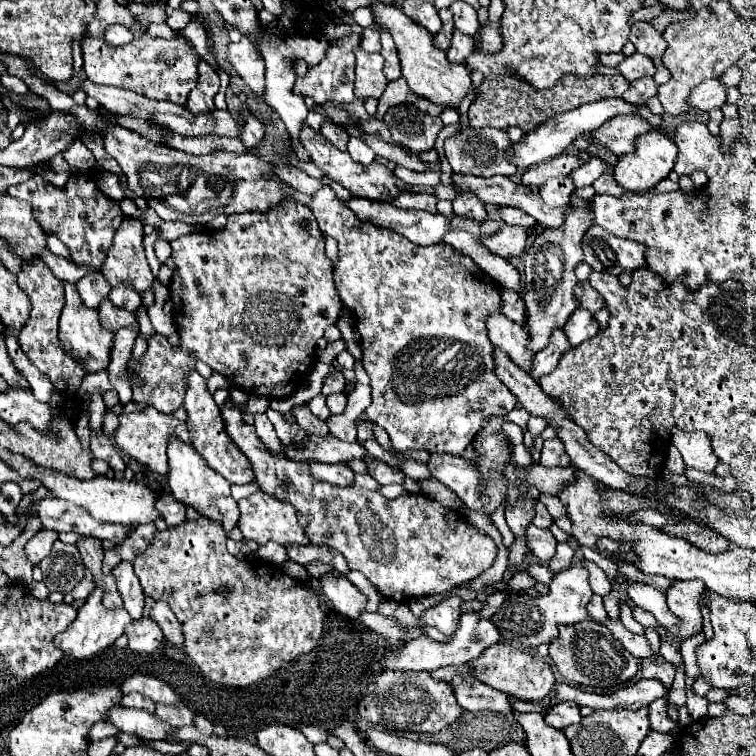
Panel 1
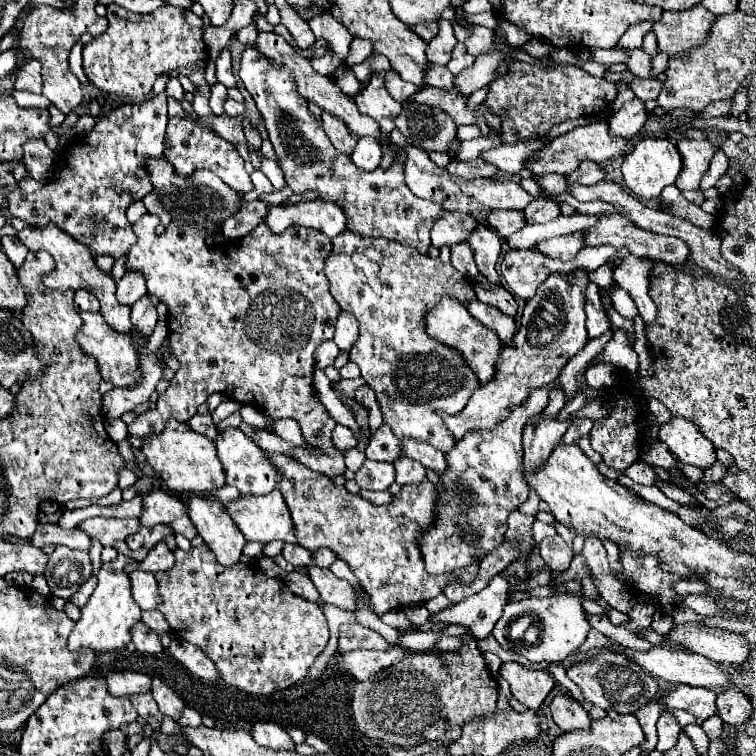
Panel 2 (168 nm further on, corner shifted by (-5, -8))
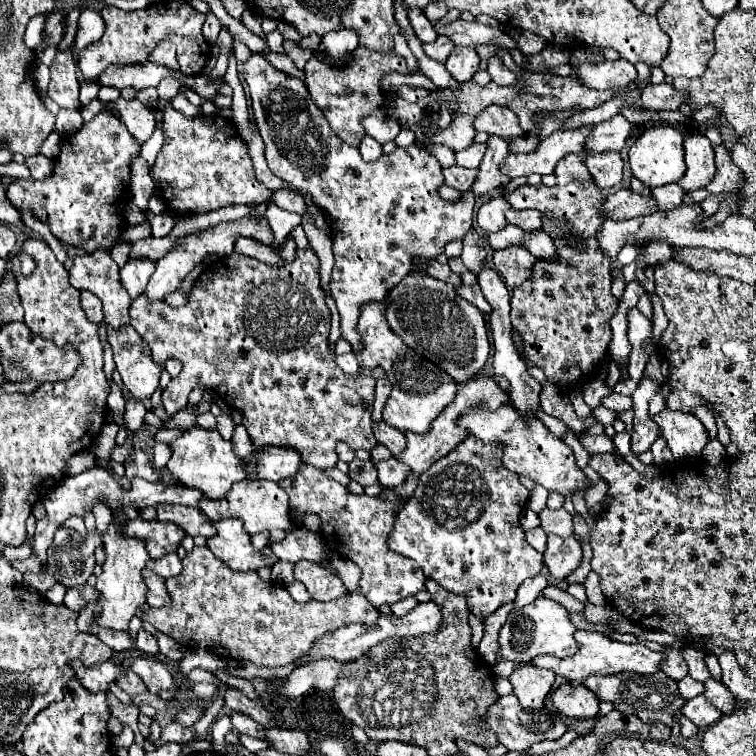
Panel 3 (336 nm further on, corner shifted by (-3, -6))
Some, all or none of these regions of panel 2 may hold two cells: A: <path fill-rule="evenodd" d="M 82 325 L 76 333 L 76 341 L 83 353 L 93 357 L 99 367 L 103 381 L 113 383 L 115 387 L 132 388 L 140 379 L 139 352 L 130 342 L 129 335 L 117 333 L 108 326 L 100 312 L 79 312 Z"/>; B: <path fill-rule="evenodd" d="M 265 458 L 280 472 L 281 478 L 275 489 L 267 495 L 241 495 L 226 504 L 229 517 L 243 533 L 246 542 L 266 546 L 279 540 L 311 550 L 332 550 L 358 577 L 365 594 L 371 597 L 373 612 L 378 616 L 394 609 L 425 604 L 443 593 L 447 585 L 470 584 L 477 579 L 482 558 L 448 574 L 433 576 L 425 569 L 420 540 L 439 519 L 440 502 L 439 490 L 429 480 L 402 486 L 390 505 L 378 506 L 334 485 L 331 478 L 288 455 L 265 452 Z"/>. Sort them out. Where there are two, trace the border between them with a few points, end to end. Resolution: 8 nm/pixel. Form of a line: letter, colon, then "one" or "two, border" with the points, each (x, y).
A: one
B: two, border (275, 489), (281, 494), (291, 516), (292, 528), (298, 543)

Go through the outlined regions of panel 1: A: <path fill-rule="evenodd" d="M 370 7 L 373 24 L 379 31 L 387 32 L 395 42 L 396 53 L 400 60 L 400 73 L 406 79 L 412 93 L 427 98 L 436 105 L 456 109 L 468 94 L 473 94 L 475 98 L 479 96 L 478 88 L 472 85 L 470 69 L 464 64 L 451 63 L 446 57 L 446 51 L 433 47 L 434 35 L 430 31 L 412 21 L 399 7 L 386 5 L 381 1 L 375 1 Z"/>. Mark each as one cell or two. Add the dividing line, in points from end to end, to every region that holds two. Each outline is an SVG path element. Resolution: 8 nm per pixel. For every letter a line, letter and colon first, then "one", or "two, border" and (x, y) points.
A: one

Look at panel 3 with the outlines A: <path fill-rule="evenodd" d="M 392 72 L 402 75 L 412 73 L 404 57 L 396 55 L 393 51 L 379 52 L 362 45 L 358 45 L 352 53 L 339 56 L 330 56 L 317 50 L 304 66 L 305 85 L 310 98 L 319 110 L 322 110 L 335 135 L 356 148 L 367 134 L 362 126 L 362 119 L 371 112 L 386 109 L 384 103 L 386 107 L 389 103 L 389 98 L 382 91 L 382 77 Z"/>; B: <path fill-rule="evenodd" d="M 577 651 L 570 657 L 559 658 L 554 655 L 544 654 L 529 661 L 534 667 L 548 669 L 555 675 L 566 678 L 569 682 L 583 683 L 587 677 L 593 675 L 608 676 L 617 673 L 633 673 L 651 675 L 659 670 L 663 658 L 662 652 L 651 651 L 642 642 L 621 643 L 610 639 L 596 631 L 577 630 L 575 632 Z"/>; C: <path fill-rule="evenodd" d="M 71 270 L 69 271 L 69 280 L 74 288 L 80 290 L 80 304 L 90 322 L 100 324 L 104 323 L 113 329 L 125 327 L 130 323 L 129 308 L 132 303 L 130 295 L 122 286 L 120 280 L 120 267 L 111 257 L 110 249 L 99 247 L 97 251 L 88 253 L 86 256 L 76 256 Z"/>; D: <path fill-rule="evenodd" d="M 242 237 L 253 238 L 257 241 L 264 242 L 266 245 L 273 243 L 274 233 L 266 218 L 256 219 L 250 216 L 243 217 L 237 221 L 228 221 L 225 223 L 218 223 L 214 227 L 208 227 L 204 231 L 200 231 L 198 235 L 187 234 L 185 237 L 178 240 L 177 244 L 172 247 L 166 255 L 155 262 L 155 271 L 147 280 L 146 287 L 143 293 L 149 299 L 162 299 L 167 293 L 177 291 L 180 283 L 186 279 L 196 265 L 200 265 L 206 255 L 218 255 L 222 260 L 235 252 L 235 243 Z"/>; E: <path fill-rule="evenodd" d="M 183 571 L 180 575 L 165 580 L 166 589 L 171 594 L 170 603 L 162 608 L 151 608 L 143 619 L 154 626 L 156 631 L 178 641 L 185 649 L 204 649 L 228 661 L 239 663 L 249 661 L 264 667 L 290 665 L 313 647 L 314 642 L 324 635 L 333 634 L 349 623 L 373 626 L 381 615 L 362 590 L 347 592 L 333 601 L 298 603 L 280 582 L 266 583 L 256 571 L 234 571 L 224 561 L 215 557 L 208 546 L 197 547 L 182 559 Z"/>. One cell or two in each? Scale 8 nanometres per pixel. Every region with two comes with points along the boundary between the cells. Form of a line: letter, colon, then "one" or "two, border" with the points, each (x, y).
A: one
B: one
C: two, border (80, 291), (82, 289), (89, 290), (101, 302), (103, 321)
D: one
E: one

